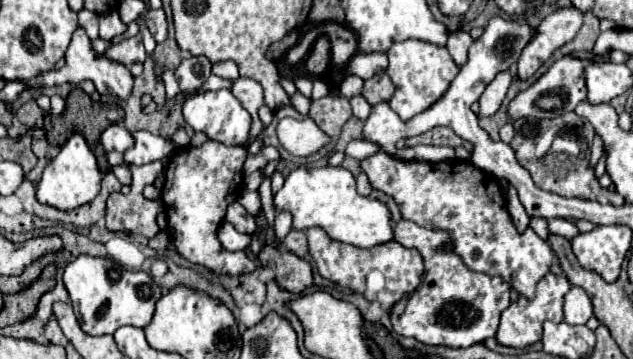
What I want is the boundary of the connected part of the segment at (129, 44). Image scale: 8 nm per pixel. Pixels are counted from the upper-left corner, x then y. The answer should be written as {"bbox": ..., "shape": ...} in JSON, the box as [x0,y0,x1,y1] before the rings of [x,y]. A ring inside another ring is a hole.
{"bbox":[106,36,146,66],"shape":[[[132,36],[132,38],[126,38],[122,42],[118,42],[116,46],[108,48],[106,50],[106,56],[116,60],[116,62],[122,62],[124,66],[130,66],[134,62],[140,62],[140,60],[146,60],[146,50],[144,50],[144,44],[142,44],[142,36]]]}

